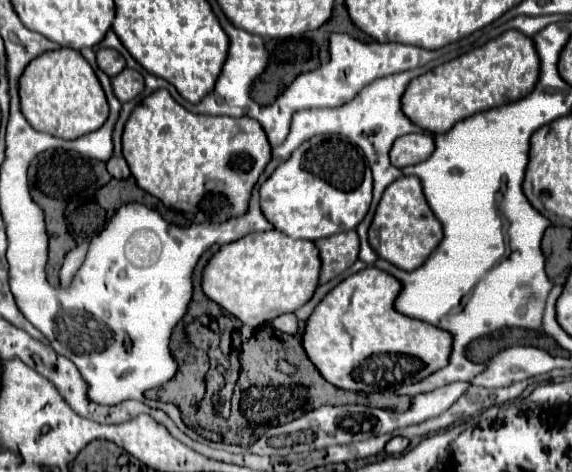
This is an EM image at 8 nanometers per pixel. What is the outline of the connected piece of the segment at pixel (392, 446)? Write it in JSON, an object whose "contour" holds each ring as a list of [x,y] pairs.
{"contour":[[[394,436],[394,438],[386,444],[386,452],[388,452],[388,454],[402,454],[402,452],[408,448],[408,444],[410,444],[408,438]]]}

